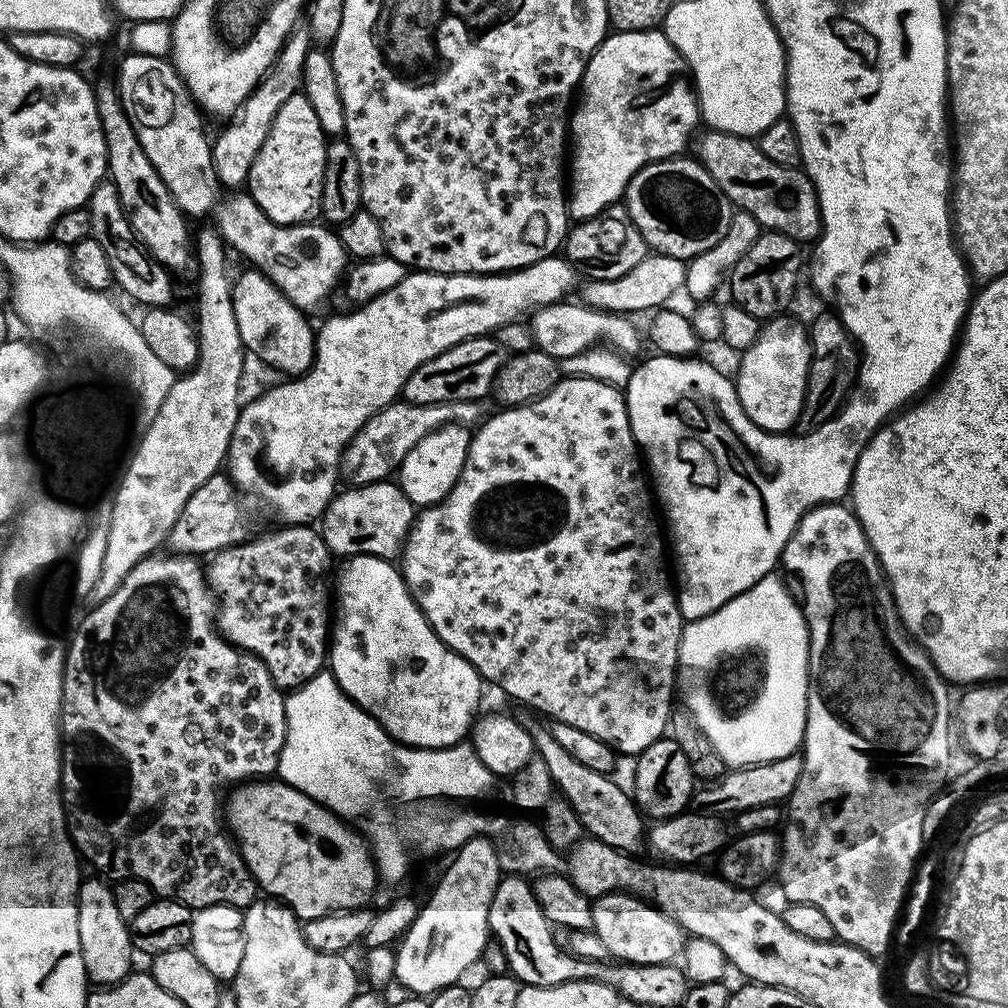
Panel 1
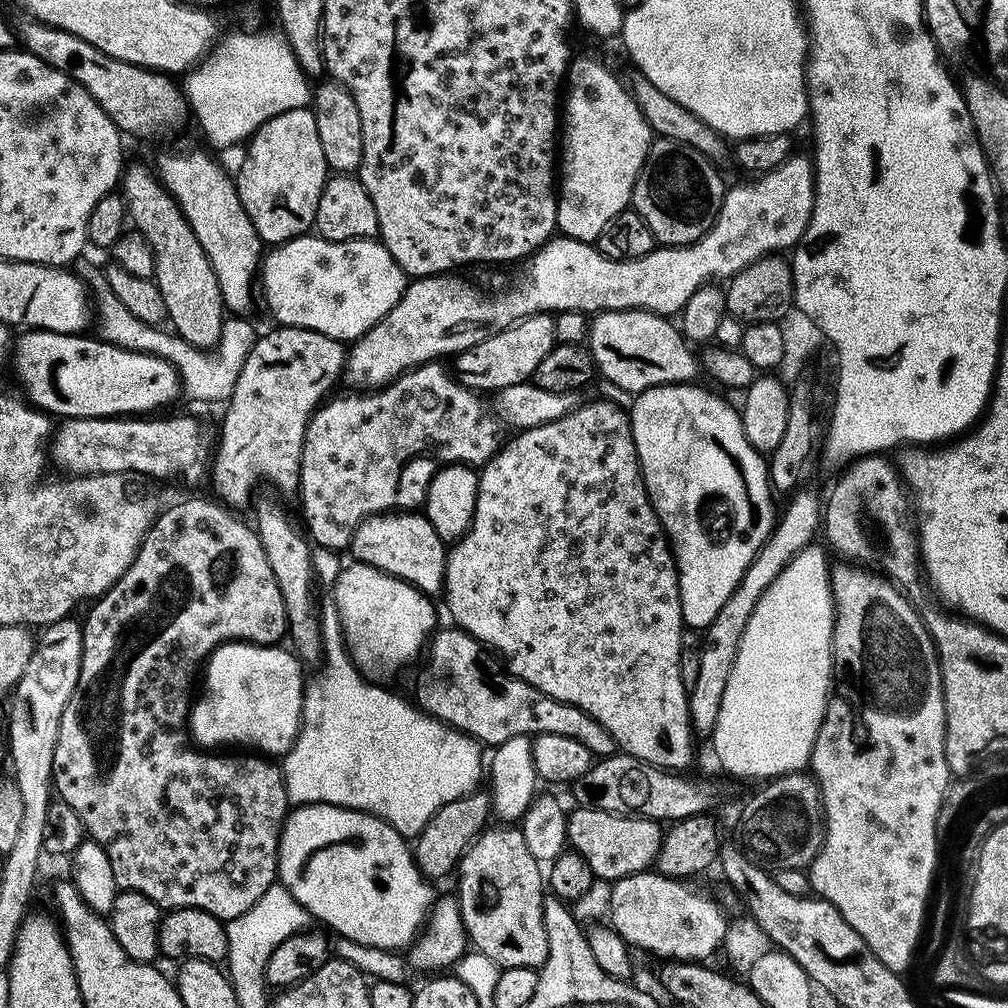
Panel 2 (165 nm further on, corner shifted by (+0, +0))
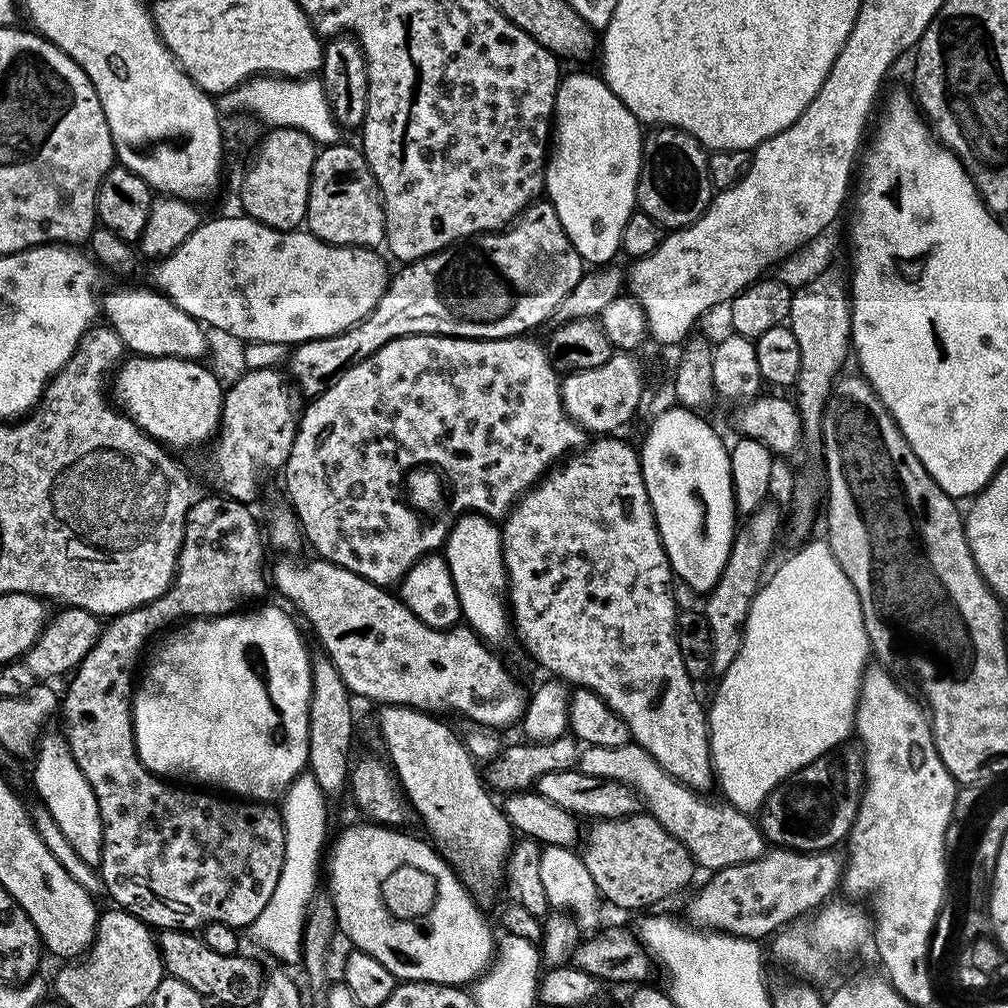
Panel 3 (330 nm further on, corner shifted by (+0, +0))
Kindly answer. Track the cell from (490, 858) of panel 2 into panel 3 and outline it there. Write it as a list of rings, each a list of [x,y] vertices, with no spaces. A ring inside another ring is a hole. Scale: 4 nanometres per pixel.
[[[389,704],[379,711],[380,732],[388,747],[387,759],[395,771],[396,779],[400,781],[411,811],[420,815],[428,827],[427,835],[434,841],[436,851],[451,864],[461,884],[481,905],[487,906],[500,888],[500,879],[503,881],[506,876],[506,861],[514,843],[512,823],[504,817],[503,807],[497,801],[496,804],[492,801],[493,793],[486,787],[481,769],[480,772],[476,769],[477,761],[468,752],[465,741],[460,736],[456,737],[440,721],[443,719],[428,712],[420,712],[417,708],[404,708],[401,704]]]

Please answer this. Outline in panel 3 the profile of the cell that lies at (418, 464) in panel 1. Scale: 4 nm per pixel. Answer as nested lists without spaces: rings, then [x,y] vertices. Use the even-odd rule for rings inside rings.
[[[460,518],[449,527],[448,539],[444,541],[442,555],[449,564],[454,586],[457,588],[461,614],[467,627],[471,628],[481,640],[497,646],[510,636],[510,605],[508,603],[508,574],[504,570],[504,551],[502,549],[502,532],[495,523],[471,524],[471,519]]]

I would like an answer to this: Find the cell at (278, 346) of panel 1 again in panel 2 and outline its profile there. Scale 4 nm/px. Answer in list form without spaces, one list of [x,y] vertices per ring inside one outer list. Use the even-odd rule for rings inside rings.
[[[200,148],[193,152],[168,152],[157,158],[154,168],[208,255],[225,309],[232,314],[247,313],[244,311],[252,304],[252,283],[257,283],[261,267],[262,241],[242,206],[235,179],[227,176],[223,166]]]

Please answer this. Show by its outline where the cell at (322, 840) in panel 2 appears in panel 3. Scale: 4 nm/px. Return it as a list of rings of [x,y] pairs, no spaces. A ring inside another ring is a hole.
[[[360,822],[364,824],[352,824],[336,841],[331,844],[326,852],[326,864],[328,860],[328,888],[327,895],[332,897],[332,905],[336,911],[336,923],[339,931],[344,932],[346,939],[352,943],[351,947],[357,952],[370,954],[370,958],[378,958],[390,974],[396,976],[397,981],[407,982],[409,980],[425,980],[435,984],[455,984],[457,986],[468,986],[477,978],[484,975],[488,965],[494,959],[494,940],[492,944],[492,928],[488,920],[483,916],[481,905],[477,903],[471,892],[460,882],[459,876],[452,871],[451,864],[436,851],[435,847],[427,839],[419,840],[416,836],[407,836],[404,830],[397,830],[392,826],[385,826],[375,822]]]

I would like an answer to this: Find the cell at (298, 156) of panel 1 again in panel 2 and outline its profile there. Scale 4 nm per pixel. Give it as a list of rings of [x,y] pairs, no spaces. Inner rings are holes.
[[[311,107],[286,110],[266,121],[247,141],[240,173],[235,173],[236,189],[242,206],[254,222],[254,230],[268,246],[277,246],[290,239],[305,235],[315,225],[318,198],[322,198],[324,184],[330,175],[326,154],[322,154],[322,141],[318,139],[318,122]]]

